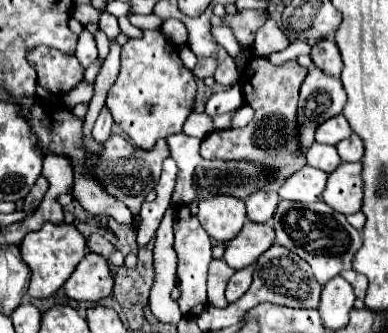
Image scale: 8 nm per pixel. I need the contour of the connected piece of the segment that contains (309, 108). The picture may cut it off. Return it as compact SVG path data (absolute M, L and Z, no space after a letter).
M312 68L302 82L300 100L298 100L298 140L302 140L302 148L310 148L314 144L316 128L332 116L338 116L346 104L346 92L338 78L328 76L326 72Z

